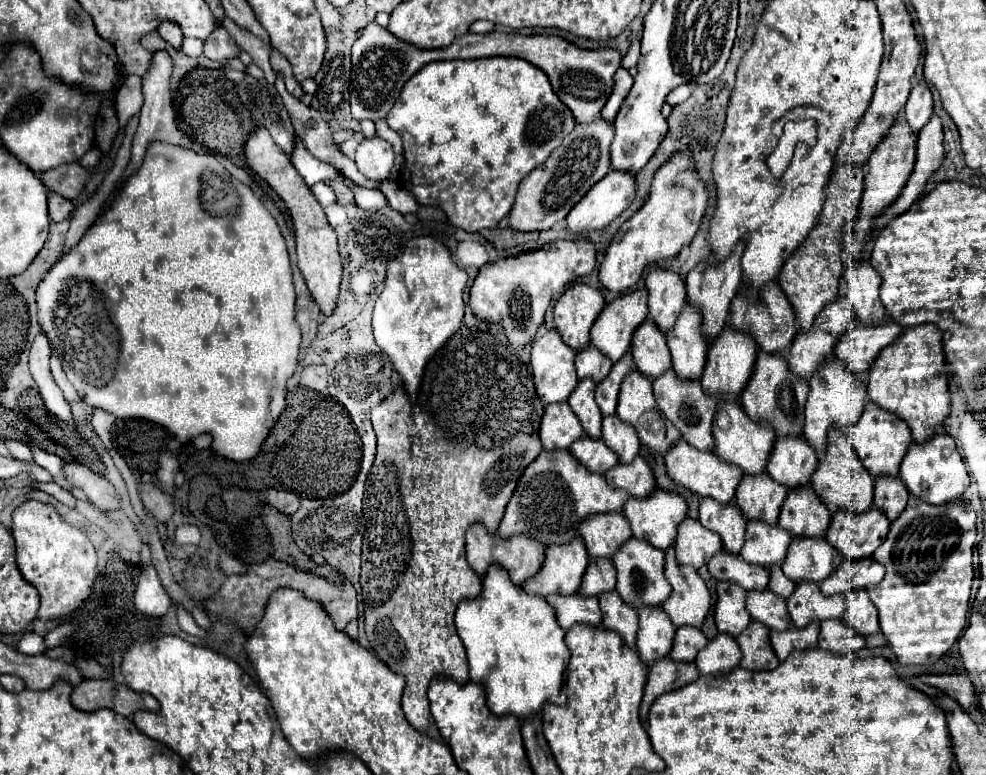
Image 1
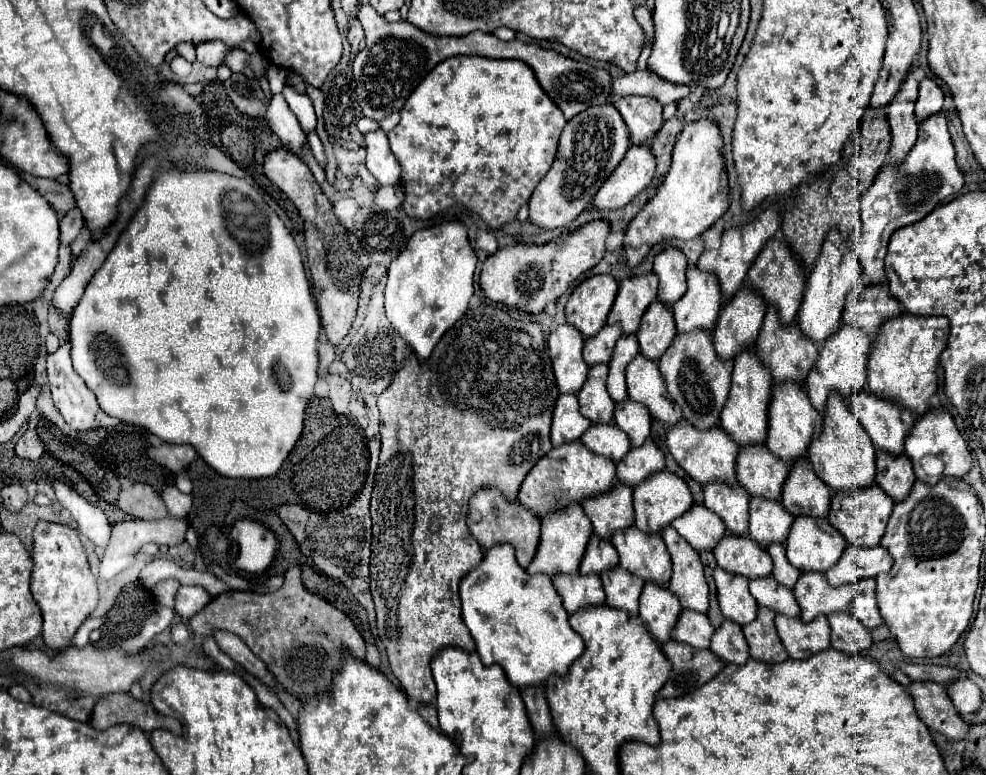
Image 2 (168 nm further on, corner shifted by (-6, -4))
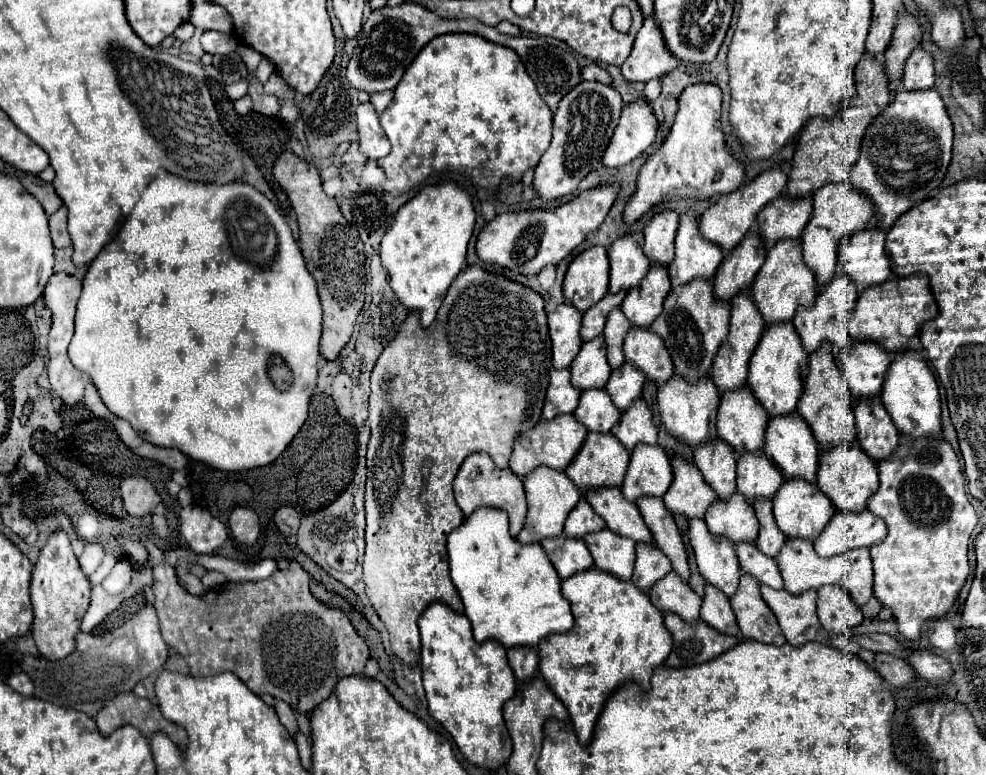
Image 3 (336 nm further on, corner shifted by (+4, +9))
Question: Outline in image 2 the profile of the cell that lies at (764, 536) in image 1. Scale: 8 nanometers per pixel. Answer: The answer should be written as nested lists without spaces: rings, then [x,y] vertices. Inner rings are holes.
[[[751,497],[749,515],[749,537],[763,547],[775,541],[783,543],[795,519],[783,509],[781,501],[763,501],[763,497]]]

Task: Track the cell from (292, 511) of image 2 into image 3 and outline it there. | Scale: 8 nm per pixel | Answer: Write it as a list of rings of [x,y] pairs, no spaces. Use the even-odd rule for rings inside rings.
[[[293,506],[277,508],[275,514],[273,514],[273,520],[275,520],[279,532],[285,534],[285,536],[295,534],[297,528],[299,528],[299,514],[297,514],[297,510]]]

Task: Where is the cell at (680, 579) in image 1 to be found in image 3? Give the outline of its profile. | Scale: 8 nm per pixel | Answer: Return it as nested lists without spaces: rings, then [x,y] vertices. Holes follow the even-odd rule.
[[[649,498],[649,500],[641,500],[641,504],[637,506],[645,518],[645,524],[653,532],[653,540],[657,548],[671,560],[673,572],[677,572],[683,582],[689,582],[687,552],[685,552],[685,546],[683,546],[683,540],[681,540],[681,534],[677,530],[673,516],[665,512],[663,500]]]

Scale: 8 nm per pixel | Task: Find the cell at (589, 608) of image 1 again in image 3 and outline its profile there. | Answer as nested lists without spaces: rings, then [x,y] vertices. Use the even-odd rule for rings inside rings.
[[[561,536],[561,540],[545,540],[545,544],[541,546],[547,552],[547,558],[555,566],[561,580],[593,568],[593,558],[589,556],[583,540],[565,540]]]

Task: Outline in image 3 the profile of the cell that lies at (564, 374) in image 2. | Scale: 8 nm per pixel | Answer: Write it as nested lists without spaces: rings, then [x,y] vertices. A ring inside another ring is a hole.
[[[559,304],[547,312],[549,336],[553,342],[553,368],[569,368],[581,348],[581,312],[569,304]]]

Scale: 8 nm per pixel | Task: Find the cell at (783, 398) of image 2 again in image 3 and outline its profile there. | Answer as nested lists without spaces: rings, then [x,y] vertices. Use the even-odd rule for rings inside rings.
[[[785,324],[785,328],[769,328],[769,332],[763,332],[761,344],[757,346],[757,352],[753,352],[753,360],[749,362],[747,384],[771,418],[795,412],[803,396],[801,382],[805,382],[805,372],[809,370],[809,362],[805,368],[803,360],[807,360],[807,356],[805,352],[801,352],[801,344],[797,344],[797,332],[793,332],[793,324]]]

